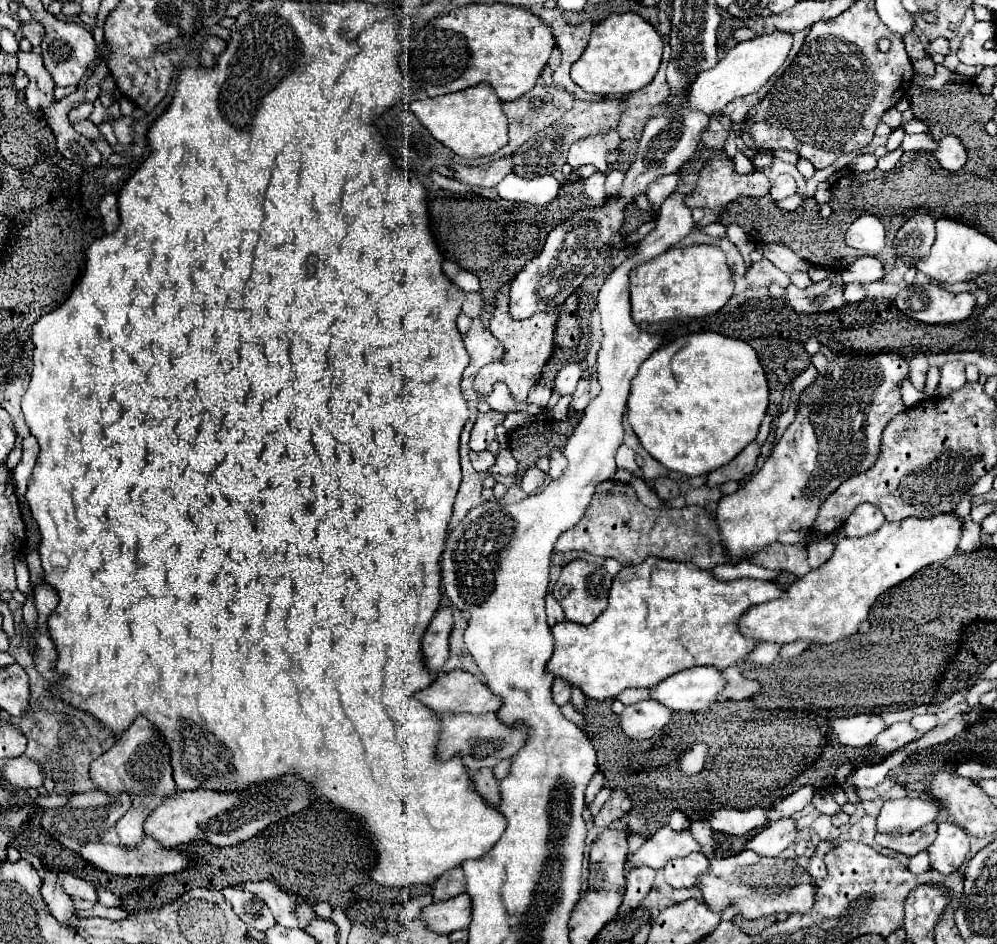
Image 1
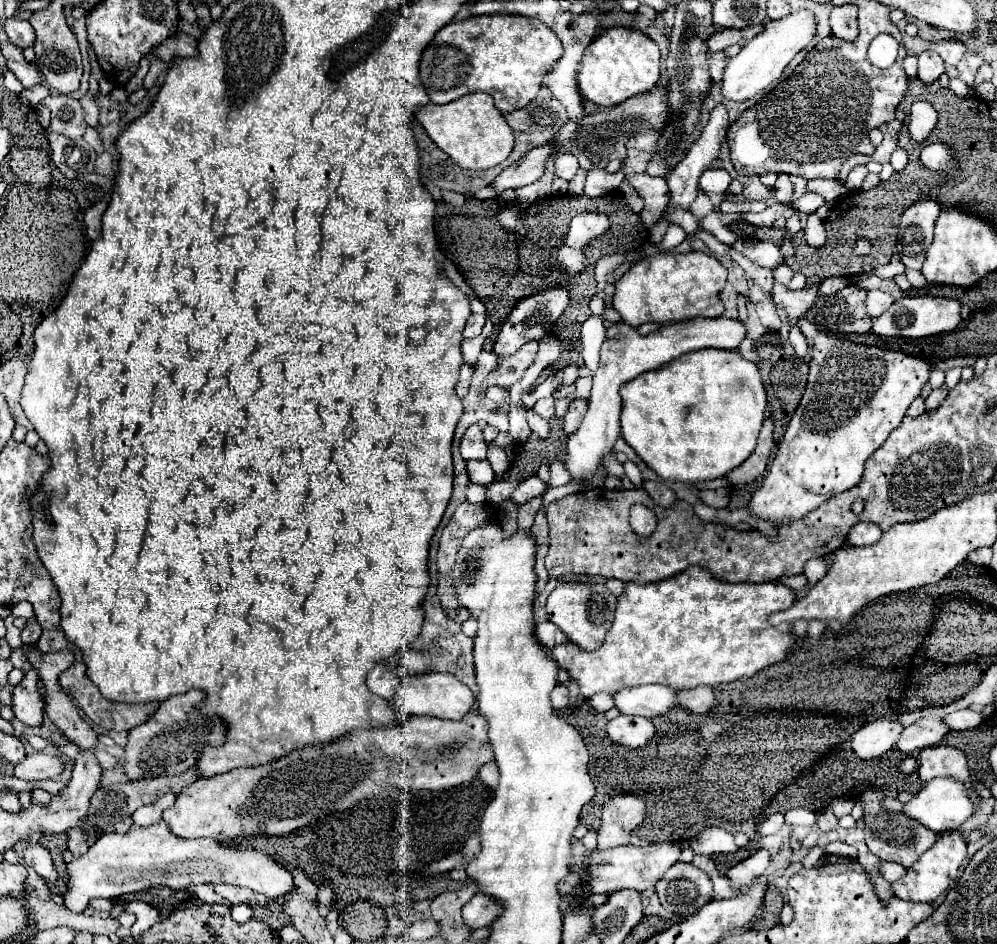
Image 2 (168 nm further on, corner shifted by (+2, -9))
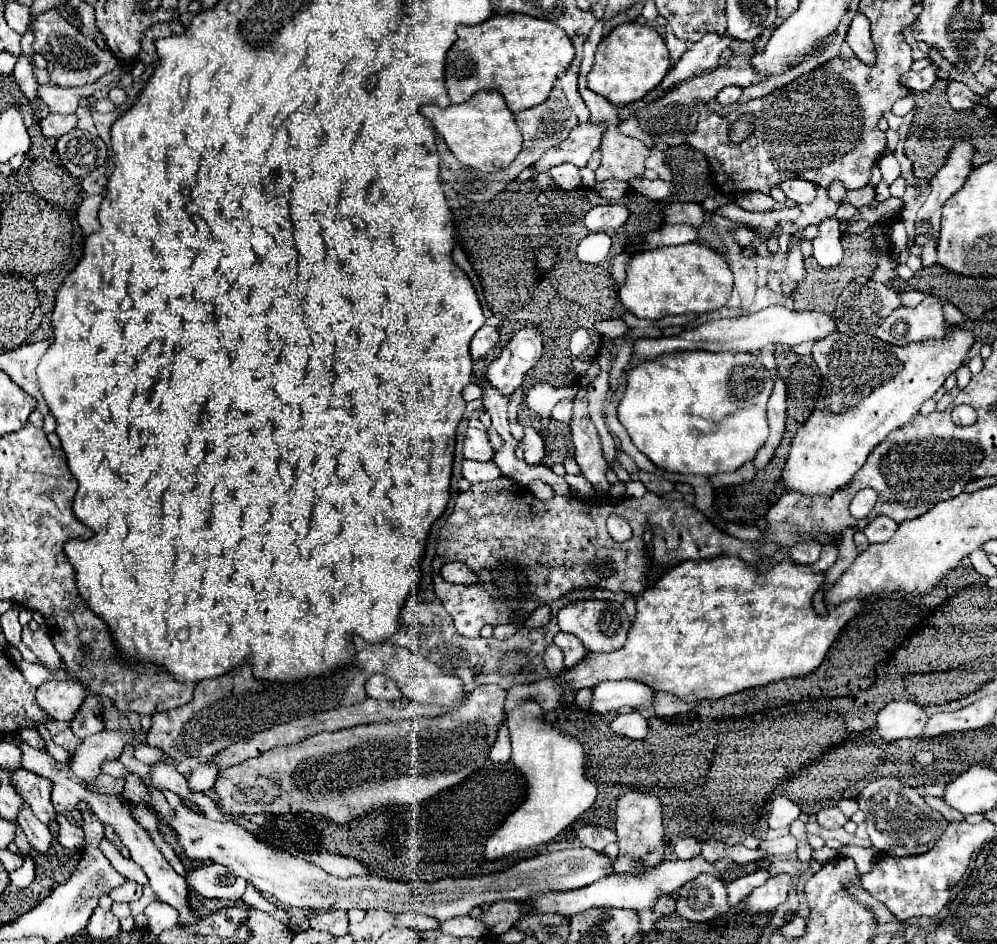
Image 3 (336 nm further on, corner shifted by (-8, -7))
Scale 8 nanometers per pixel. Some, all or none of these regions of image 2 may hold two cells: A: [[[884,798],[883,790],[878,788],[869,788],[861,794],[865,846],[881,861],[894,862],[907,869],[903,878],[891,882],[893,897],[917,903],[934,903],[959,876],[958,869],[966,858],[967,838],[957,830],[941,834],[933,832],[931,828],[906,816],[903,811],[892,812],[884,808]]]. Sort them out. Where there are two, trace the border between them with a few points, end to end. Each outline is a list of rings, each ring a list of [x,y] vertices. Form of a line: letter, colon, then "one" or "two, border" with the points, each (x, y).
A: two, border (938, 834), (933, 843), (906, 868)

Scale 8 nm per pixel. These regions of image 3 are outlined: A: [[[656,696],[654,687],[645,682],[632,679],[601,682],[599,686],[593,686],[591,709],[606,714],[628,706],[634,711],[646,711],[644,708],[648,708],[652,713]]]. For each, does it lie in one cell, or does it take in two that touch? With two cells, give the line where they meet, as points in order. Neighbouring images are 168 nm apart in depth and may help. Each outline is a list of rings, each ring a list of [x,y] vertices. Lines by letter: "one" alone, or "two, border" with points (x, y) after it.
A: one

